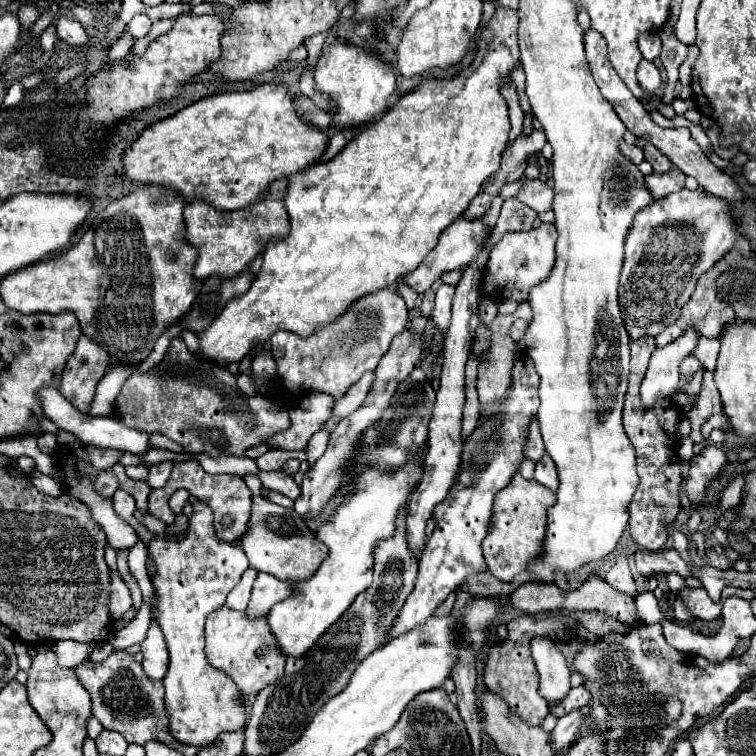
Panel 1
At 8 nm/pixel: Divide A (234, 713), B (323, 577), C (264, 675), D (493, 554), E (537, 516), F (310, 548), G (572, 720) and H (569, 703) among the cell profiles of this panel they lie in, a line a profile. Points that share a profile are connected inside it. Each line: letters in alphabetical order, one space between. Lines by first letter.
A
B
C
D E
F
G
H

